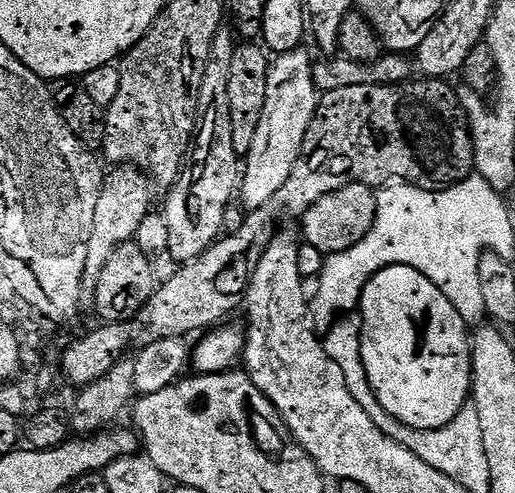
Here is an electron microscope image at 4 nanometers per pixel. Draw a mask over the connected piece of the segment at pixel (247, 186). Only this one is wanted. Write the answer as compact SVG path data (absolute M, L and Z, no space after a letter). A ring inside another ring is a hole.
M306 49L289 51L271 62L268 97L264 97L264 117L260 117L260 129L256 129L252 149L248 149L244 157L244 170L240 175L240 203L242 199L241 206L247 212L272 201L272 197L280 193L280 185L288 181L300 157L308 125L312 125L319 98L320 92L314 83L314 63Z

